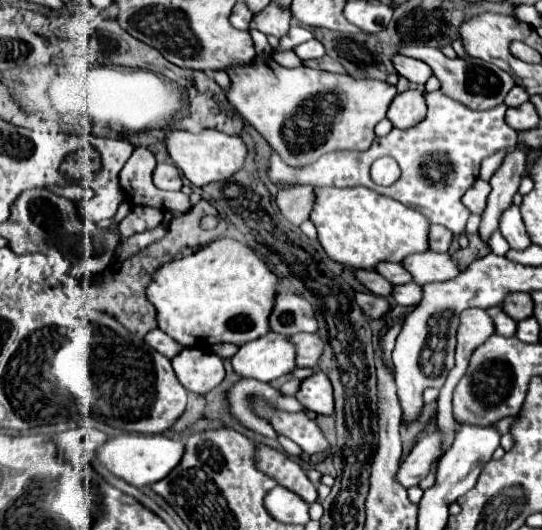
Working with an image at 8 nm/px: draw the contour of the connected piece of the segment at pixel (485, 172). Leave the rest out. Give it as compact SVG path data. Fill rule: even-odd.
M507 147L505 151L497 151L497 155L487 157L487 159L481 163L479 178L483 179L484 181L489 181L491 176L500 167L501 163L503 163L503 157L507 157L507 155L509 155L513 149L517 149L517 147Z

